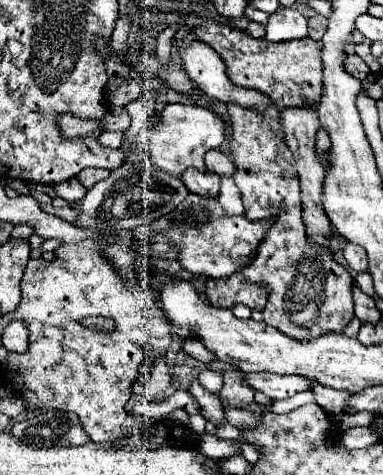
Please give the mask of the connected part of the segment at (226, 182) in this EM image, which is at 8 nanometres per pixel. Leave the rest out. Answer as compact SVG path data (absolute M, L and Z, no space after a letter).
M231 177L221 179L221 189L217 195L221 207L225 209L227 215L241 215L243 213L243 203L241 203L241 191L237 189L235 181Z

